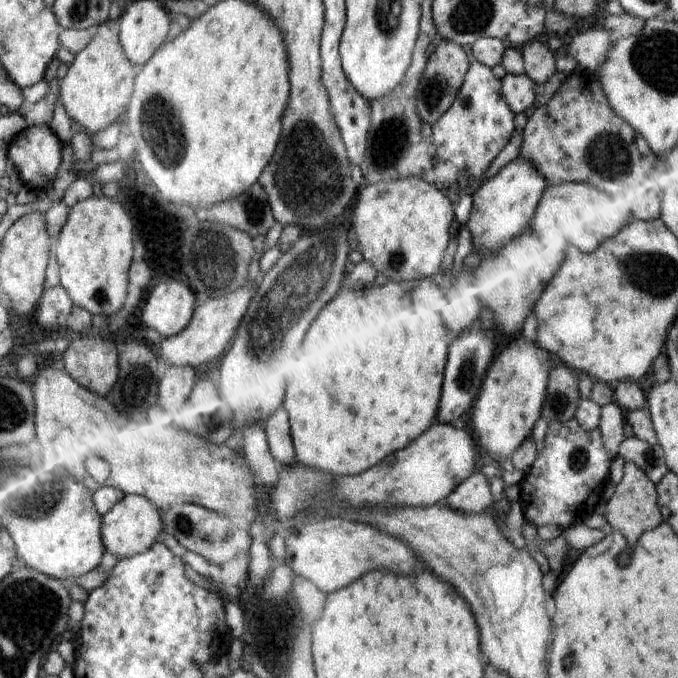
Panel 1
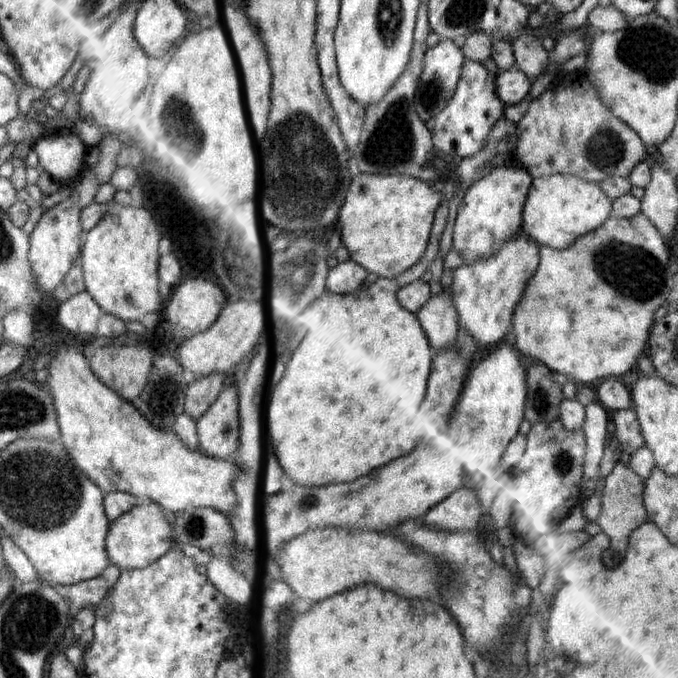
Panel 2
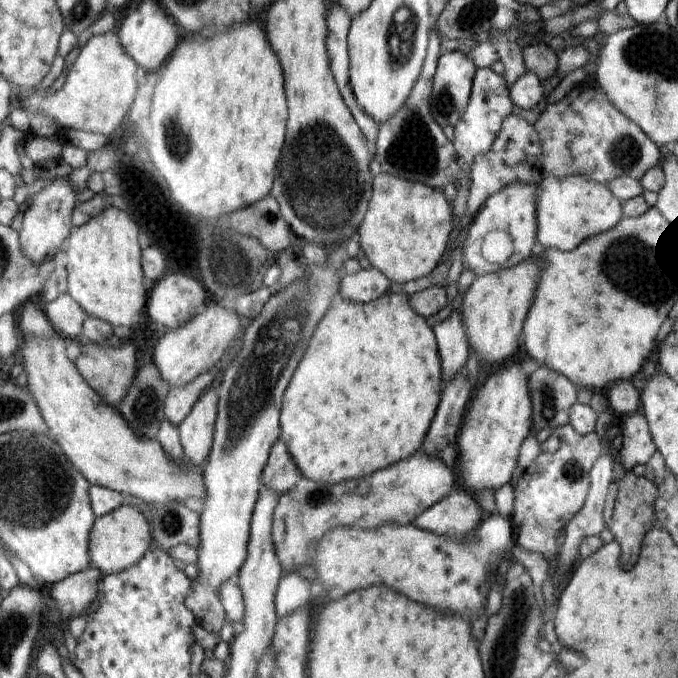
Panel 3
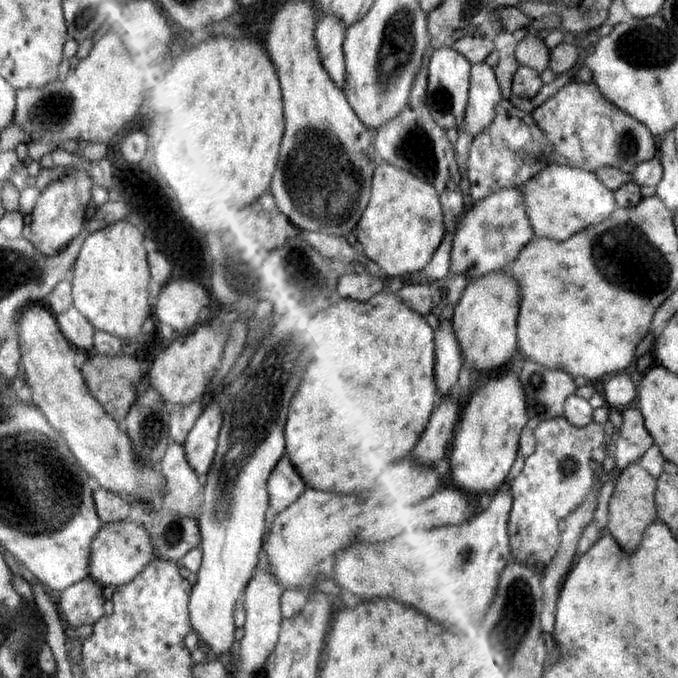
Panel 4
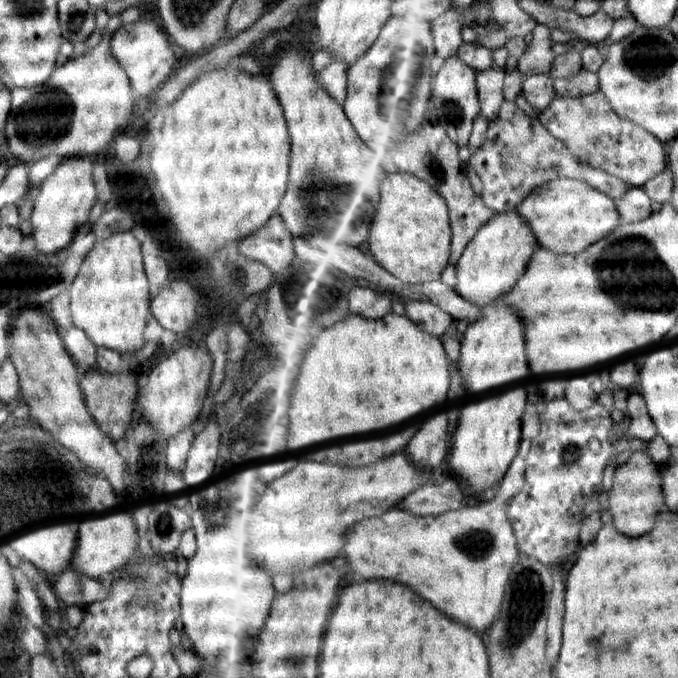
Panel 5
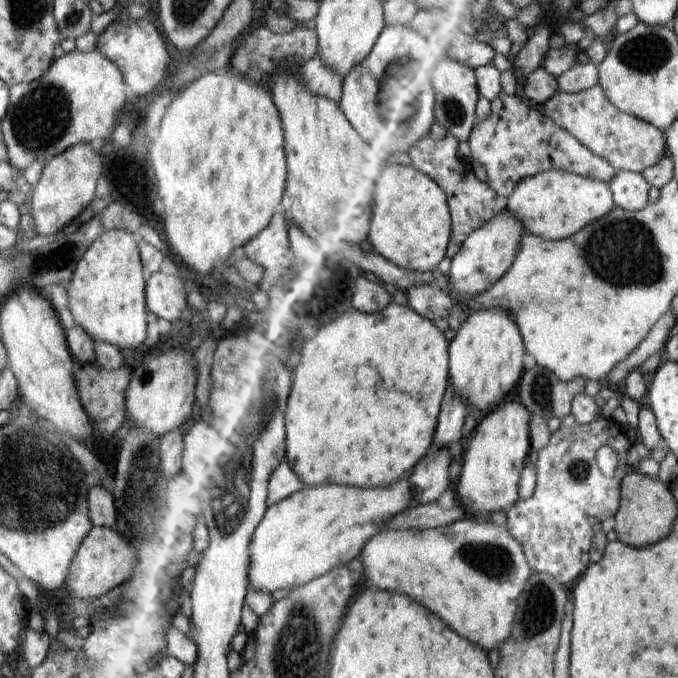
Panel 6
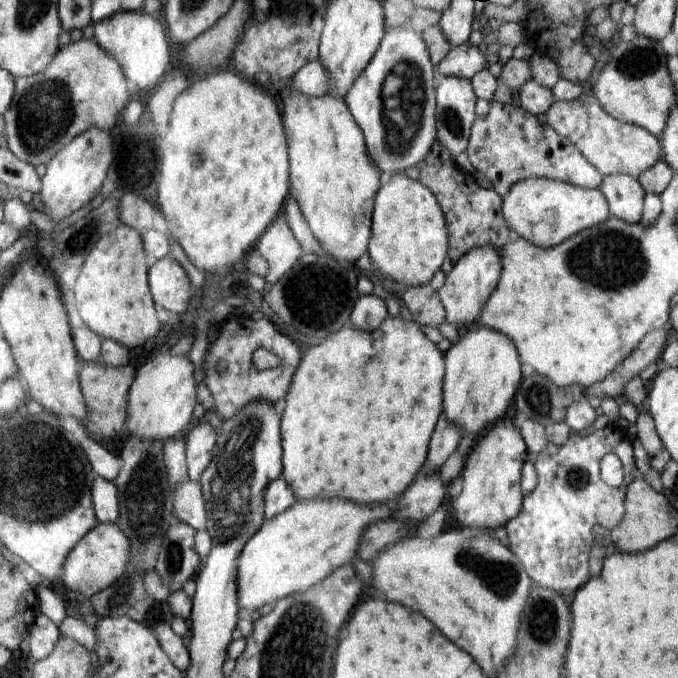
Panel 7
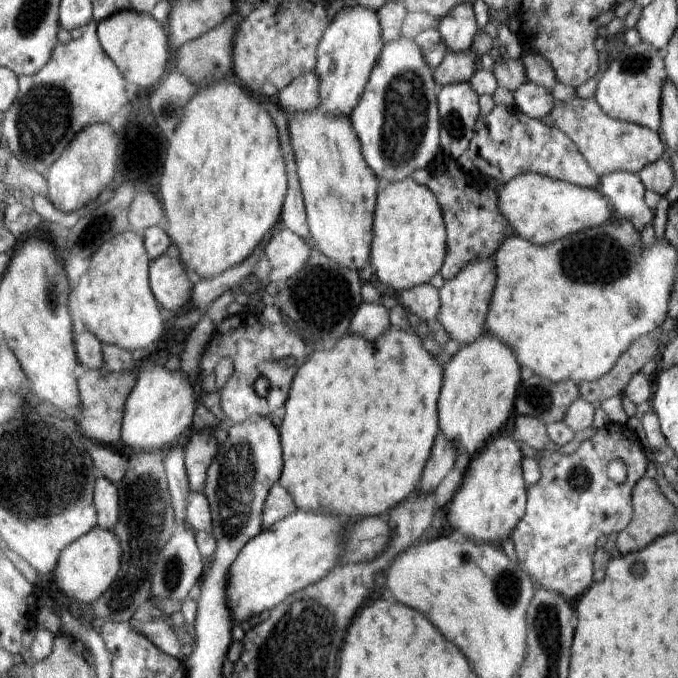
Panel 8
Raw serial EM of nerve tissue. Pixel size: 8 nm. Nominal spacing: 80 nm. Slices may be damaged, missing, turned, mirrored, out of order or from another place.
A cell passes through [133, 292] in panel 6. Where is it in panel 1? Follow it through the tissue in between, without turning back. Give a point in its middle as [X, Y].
[94, 251]

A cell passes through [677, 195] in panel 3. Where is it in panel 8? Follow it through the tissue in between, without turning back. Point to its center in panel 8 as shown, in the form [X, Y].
[677, 131]

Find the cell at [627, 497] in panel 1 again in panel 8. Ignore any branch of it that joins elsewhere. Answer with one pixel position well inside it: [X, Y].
[655, 517]

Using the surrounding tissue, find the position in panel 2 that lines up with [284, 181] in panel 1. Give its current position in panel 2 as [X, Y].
[270, 175]

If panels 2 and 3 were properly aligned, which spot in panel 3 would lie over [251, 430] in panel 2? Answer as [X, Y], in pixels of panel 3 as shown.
[230, 427]

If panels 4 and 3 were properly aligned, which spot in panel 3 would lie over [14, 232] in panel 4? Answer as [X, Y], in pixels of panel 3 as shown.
[10, 224]

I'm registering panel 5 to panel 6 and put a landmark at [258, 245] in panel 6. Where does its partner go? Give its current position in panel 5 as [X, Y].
[261, 248]

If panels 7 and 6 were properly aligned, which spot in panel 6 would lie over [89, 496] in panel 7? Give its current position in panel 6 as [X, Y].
[85, 504]

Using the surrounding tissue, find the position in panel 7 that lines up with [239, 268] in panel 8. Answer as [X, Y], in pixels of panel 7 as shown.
[239, 268]

